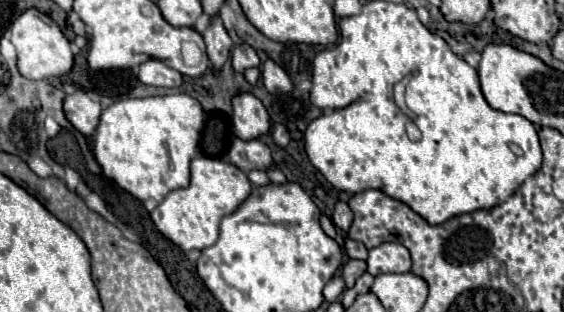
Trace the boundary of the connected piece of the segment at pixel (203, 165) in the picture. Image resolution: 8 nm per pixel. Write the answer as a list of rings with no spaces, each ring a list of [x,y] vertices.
[[[197,155],[190,166],[190,186],[170,192],[152,212],[152,222],[156,224],[156,228],[186,252],[212,246],[218,240],[220,220],[232,214],[252,192],[252,184],[240,168],[220,157],[210,157]]]

